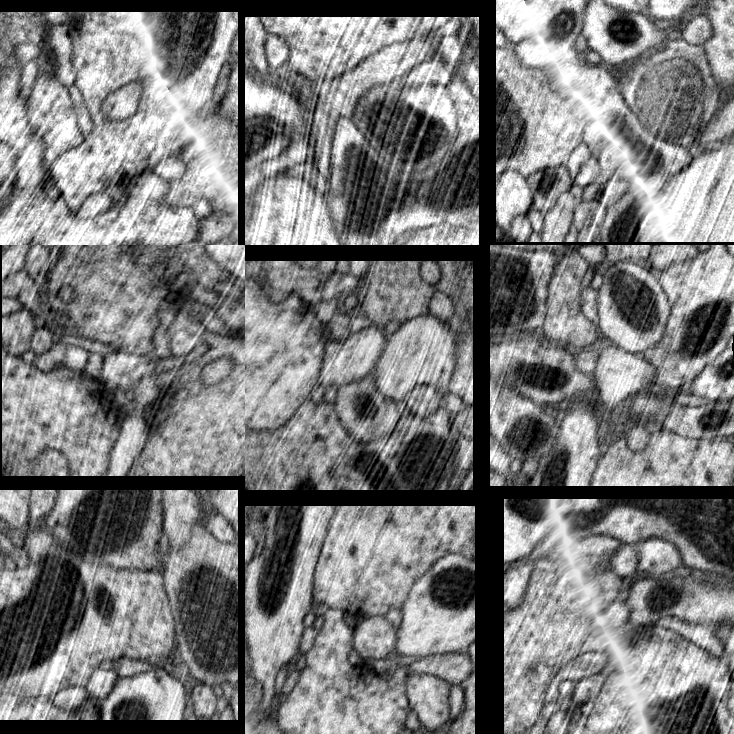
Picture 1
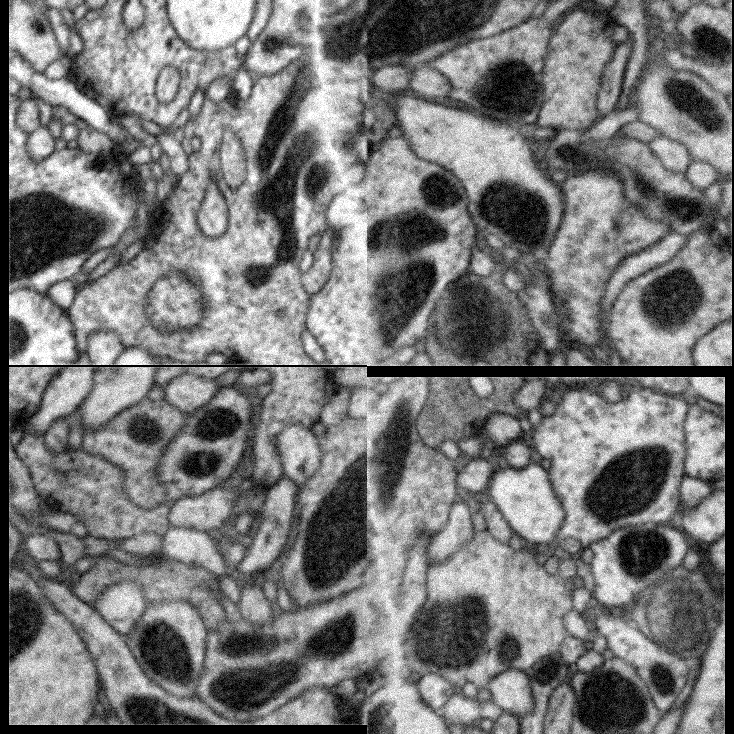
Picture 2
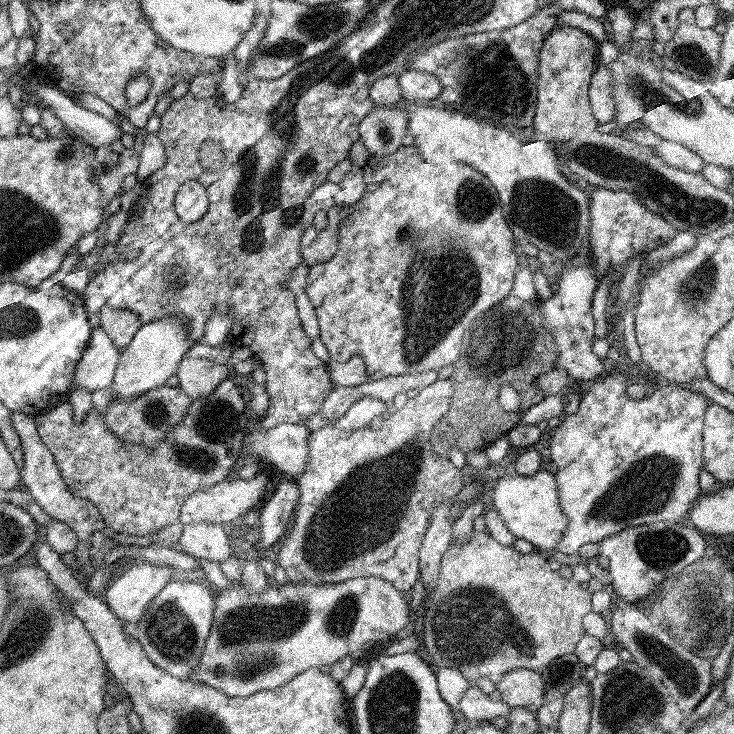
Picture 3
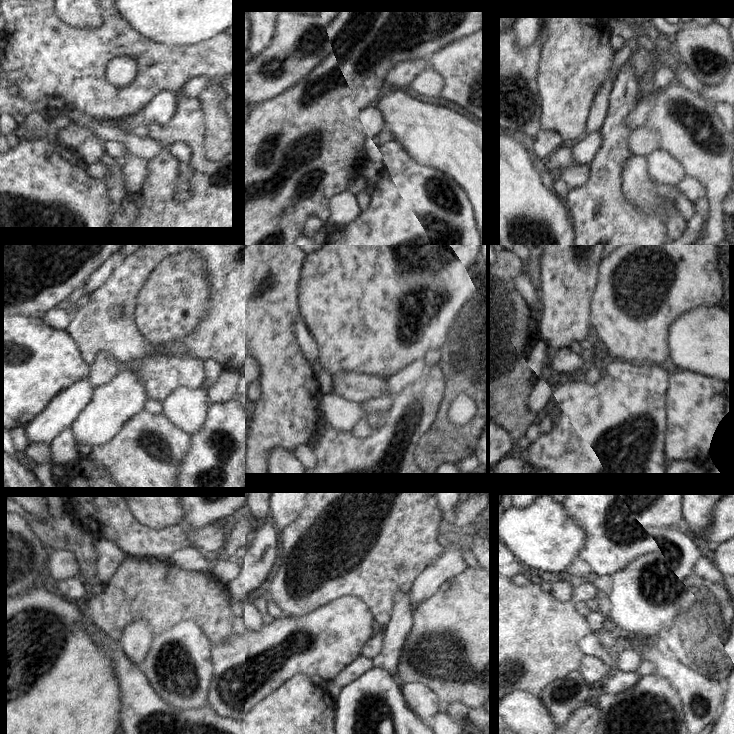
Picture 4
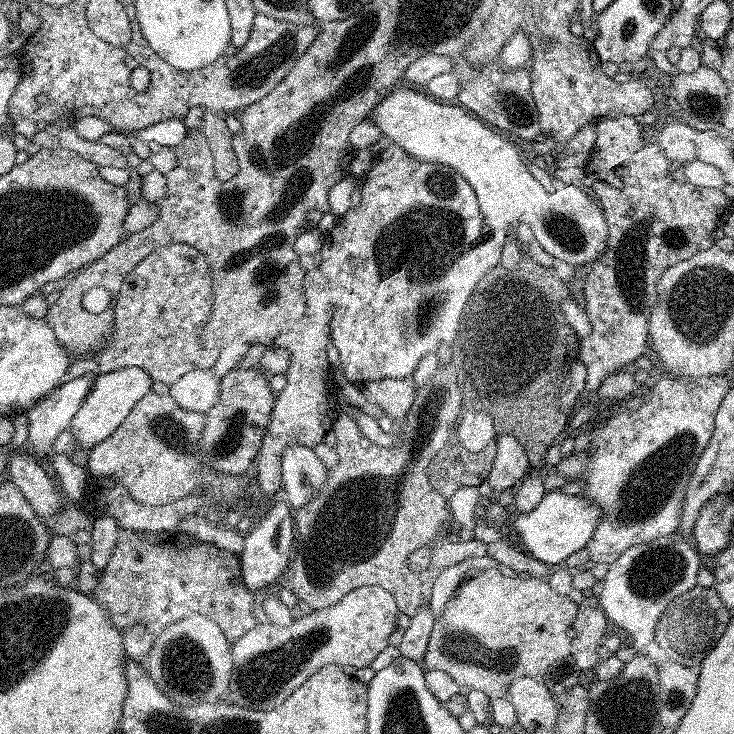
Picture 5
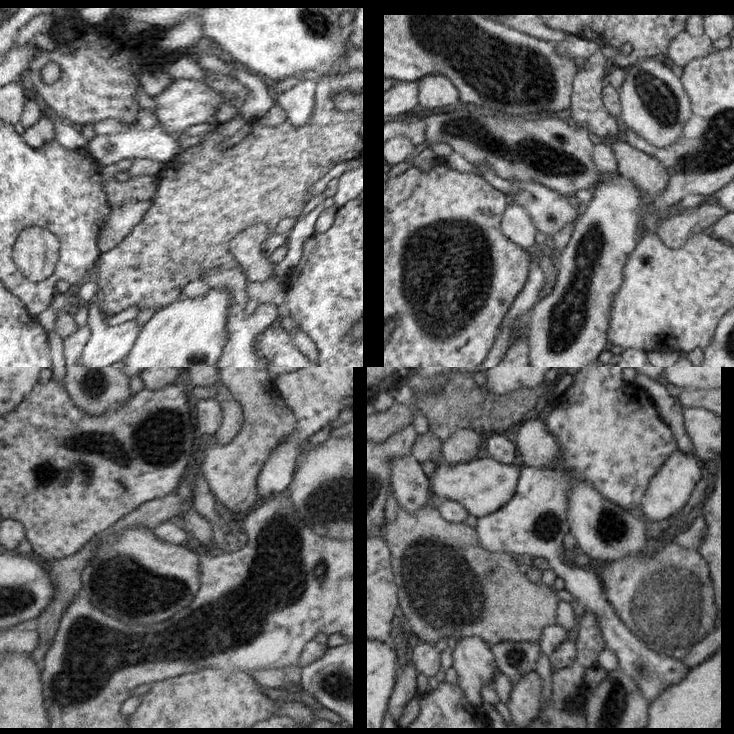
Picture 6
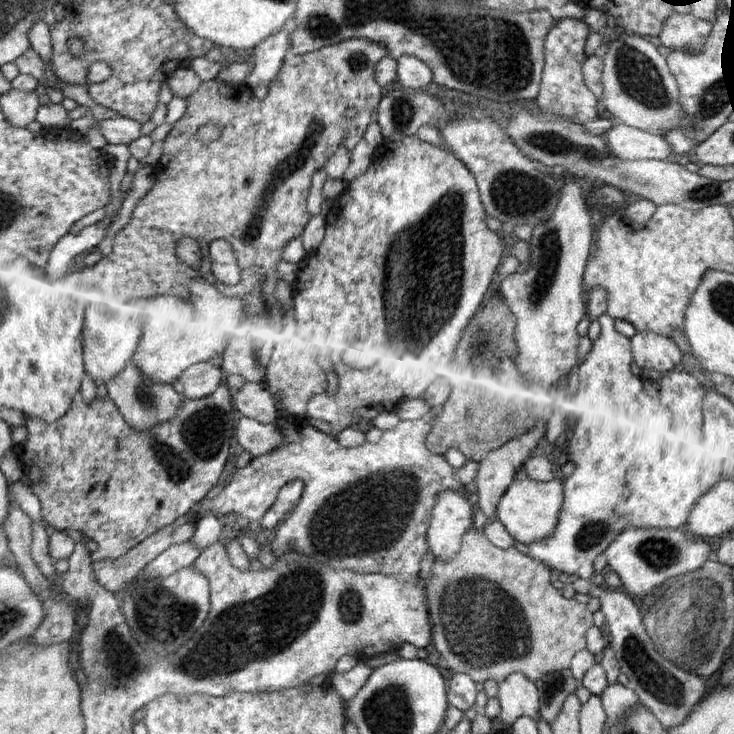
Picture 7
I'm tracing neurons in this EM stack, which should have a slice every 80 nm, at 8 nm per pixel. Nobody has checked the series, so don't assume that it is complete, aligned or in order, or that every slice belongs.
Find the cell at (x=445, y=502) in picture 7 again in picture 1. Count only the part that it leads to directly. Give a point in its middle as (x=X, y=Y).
(x=182, y=506)

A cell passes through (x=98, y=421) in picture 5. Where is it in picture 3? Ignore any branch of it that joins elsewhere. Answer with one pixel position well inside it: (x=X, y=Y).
(x=156, y=353)

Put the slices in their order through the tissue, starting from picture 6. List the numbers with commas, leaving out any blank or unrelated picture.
6, 1, 7, 3, 2, 4, 5

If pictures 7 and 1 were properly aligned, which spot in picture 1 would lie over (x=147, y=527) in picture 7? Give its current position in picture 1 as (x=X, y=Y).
(x=374, y=46)

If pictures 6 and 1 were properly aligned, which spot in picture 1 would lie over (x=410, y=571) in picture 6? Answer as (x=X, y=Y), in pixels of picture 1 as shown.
(x=186, y=597)

